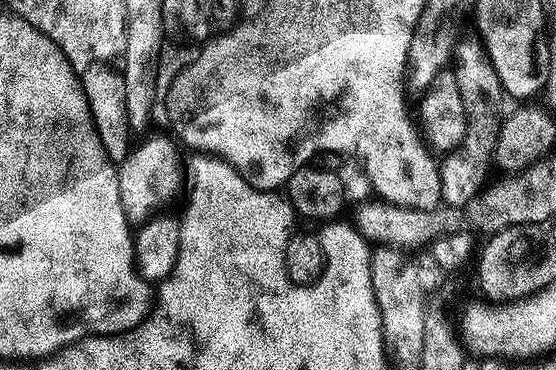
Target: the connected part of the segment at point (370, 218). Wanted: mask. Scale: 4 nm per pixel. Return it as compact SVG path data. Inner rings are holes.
M374 198L372 202L360 205L356 210L354 227L368 243L397 250L427 247L444 235L461 234L467 231L463 220L464 210L460 206L444 203L430 210L408 209Z

